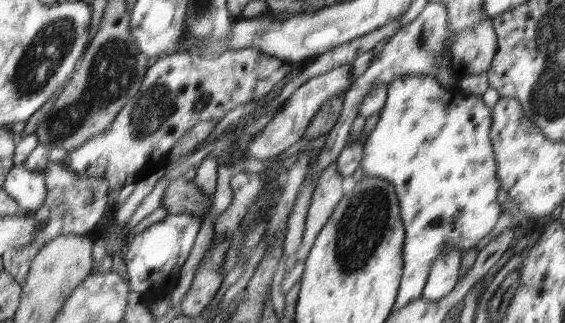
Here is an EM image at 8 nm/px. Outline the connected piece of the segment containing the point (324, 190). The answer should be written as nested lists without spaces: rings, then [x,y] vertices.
[[[334,160],[325,170],[322,170],[313,191],[306,216],[305,236],[297,250],[297,263],[303,264],[307,260],[317,236],[344,195],[341,186],[343,186],[343,176],[338,173],[336,160]]]

